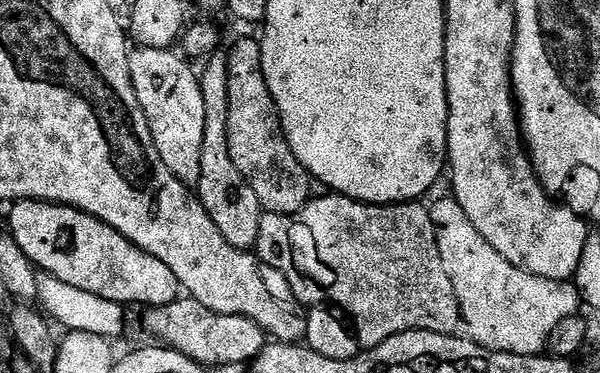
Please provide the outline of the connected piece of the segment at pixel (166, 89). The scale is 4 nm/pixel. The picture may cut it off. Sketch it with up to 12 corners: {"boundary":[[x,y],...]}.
{"boundary":[[137,46],[134,91],[160,156],[199,184],[206,101],[197,68]]}

